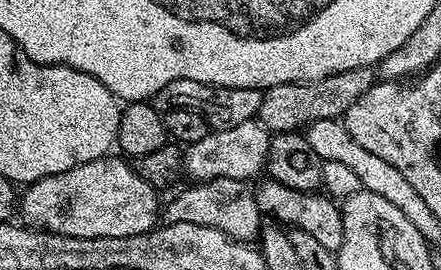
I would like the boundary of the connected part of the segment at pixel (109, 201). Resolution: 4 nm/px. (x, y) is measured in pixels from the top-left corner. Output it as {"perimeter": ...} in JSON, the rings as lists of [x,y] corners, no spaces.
{"perimeter":[[[109,155],[99,157],[90,163],[82,163],[70,171],[62,171],[58,175],[43,177],[31,182],[28,189],[19,194],[18,213],[23,224],[42,229],[45,233],[58,235],[74,235],[75,237],[97,237],[98,235],[142,235],[146,231],[157,228],[156,216],[161,216],[162,201],[158,198],[158,190],[142,179],[135,168],[123,156]]]}

